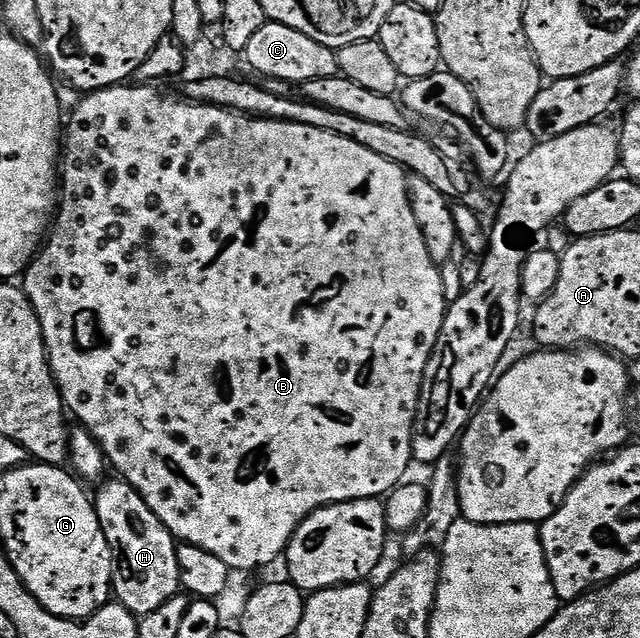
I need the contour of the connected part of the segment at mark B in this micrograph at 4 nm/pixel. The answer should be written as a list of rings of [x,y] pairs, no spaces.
[[[156,85],[101,87],[98,91],[85,94],[81,98],[84,100],[73,109],[72,116],[69,119],[67,116],[66,130],[62,135],[62,198],[46,242],[22,276],[22,286],[34,305],[34,313],[38,313],[42,337],[48,350],[48,363],[52,366],[52,375],[56,378],[61,397],[64,398],[64,406],[71,414],[72,411],[76,414],[76,419],[80,422],[77,424],[96,438],[111,470],[143,497],[158,521],[162,521],[162,525],[166,525],[168,532],[180,543],[189,543],[198,549],[206,549],[206,553],[214,553],[214,557],[226,561],[233,572],[256,571],[259,567],[270,566],[279,555],[281,558],[287,552],[293,533],[306,517],[310,517],[310,513],[329,507],[332,503],[380,499],[401,485],[408,466],[413,466],[414,463],[412,430],[420,404],[420,390],[426,365],[440,336],[446,310],[442,277],[438,264],[430,257],[430,253],[426,253],[422,229],[418,229],[418,221],[414,221],[414,209],[410,209],[408,175],[397,163],[386,161],[386,157],[378,157],[378,153],[370,153],[370,149],[358,145],[358,141],[350,141],[350,137],[342,137],[326,129],[314,129],[310,125],[285,123],[282,120],[253,118],[210,104],[189,101],[179,103],[174,96],[163,95],[160,89]]]

